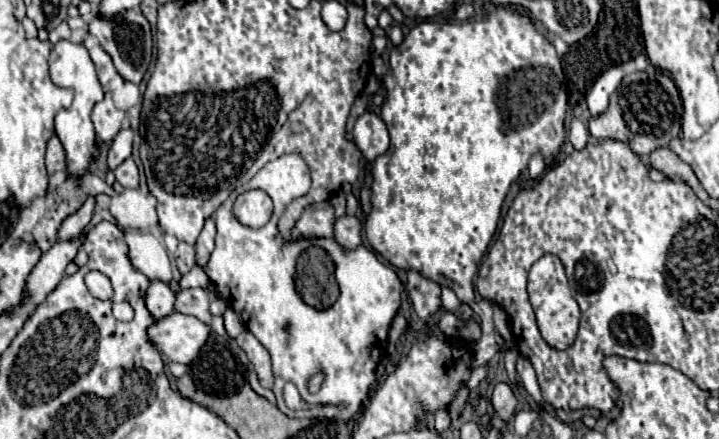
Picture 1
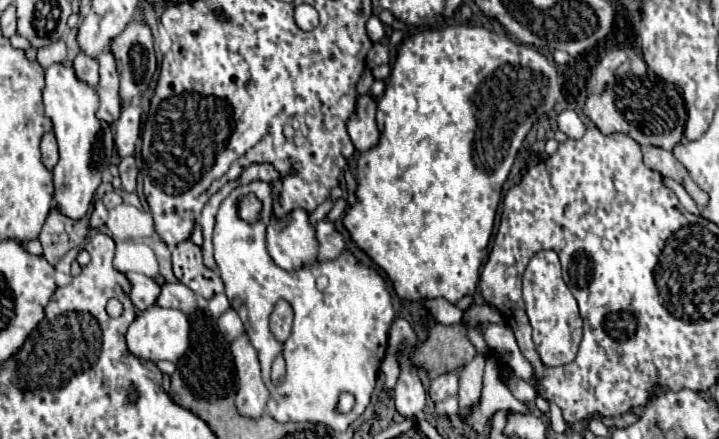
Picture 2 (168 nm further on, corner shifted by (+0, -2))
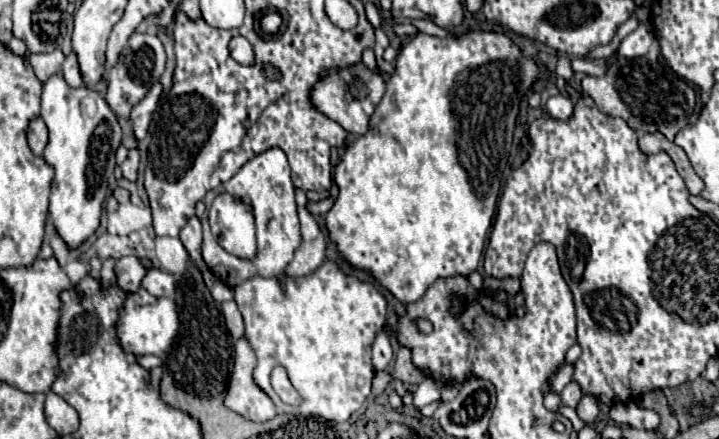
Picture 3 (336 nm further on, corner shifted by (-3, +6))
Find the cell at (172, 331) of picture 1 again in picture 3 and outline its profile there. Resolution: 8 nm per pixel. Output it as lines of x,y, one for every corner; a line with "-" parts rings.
140,288
134,294
128,294
128,300
124,304
124,308
120,310
120,318
118,318
118,338
120,344
126,352
132,352
136,356
144,356
144,354
164,354
176,334
178,334
178,312
176,312
176,302
172,298
156,298
152,294
148,294
144,288

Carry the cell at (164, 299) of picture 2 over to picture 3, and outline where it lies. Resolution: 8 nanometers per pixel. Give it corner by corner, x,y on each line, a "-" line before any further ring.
148,270
146,278
142,280
142,286
152,294
152,296
174,296
176,294
176,278
170,272
162,270

